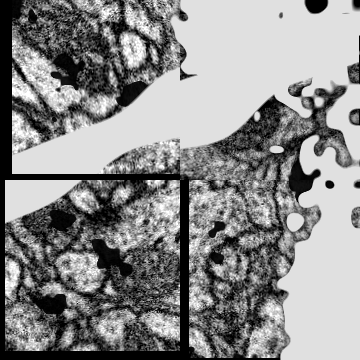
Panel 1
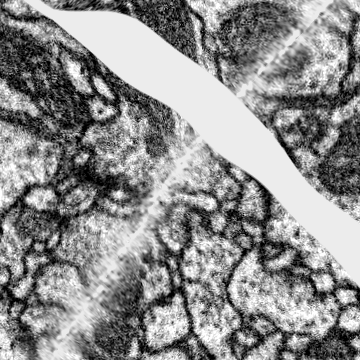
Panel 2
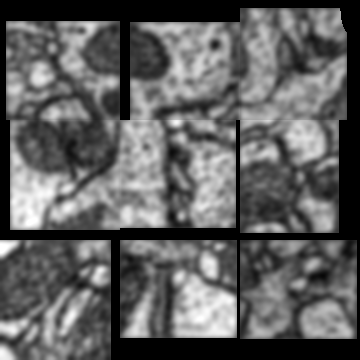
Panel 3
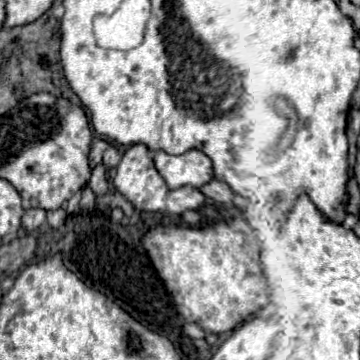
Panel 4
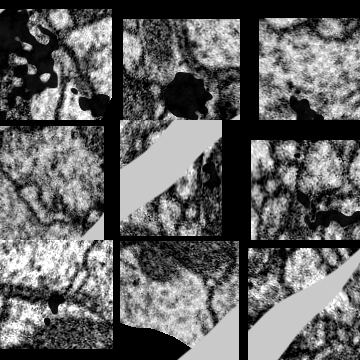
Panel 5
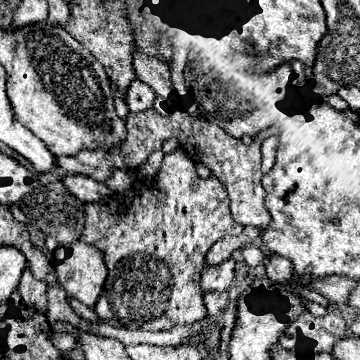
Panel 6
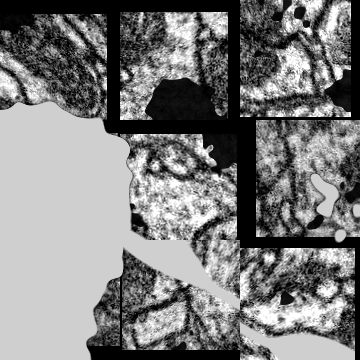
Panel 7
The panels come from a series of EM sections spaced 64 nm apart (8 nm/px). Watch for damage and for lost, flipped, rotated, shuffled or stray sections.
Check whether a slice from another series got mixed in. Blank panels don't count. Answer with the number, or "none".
4

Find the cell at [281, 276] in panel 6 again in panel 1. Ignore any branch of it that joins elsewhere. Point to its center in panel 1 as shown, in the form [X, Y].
[281, 265]

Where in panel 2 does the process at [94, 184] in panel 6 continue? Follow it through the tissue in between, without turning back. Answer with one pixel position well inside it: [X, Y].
[41, 198]

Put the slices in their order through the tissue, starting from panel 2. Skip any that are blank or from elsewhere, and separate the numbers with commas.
2, 3, 7, 5, 1, 6

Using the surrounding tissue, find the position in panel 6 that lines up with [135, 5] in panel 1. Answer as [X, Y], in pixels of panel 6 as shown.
[139, 58]

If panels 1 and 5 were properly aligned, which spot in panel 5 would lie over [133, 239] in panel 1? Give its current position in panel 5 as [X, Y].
[98, 169]

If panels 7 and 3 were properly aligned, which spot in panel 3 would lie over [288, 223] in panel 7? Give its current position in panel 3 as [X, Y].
[231, 108]

